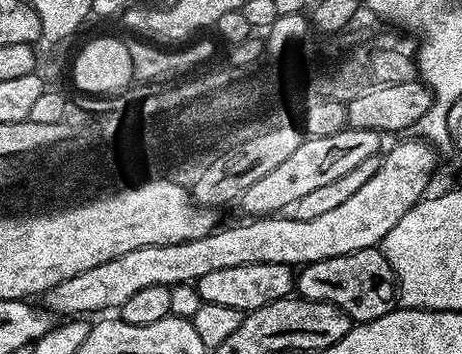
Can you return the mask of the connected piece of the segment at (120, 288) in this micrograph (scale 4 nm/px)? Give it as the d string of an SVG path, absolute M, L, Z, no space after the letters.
M421 138L413 139L400 141L390 153L385 153L380 170L376 170L348 202L309 222L296 222L281 214L271 214L247 219L247 224L234 224L231 228L215 227L204 238L128 250L128 254L120 254L112 258L112 262L92 266L92 270L84 270L84 274L76 274L76 278L52 286L44 293L45 307L58 318L82 318L90 314L86 312L102 312L105 308L117 310L132 298L132 294L147 286L170 288L175 284L189 284L204 278L204 274L212 270L224 270L228 266L260 262L305 266L328 258L340 258L356 250L378 248L384 234L388 234L388 230L392 230L392 226L427 195L430 175L438 164L439 153L434 145Z

